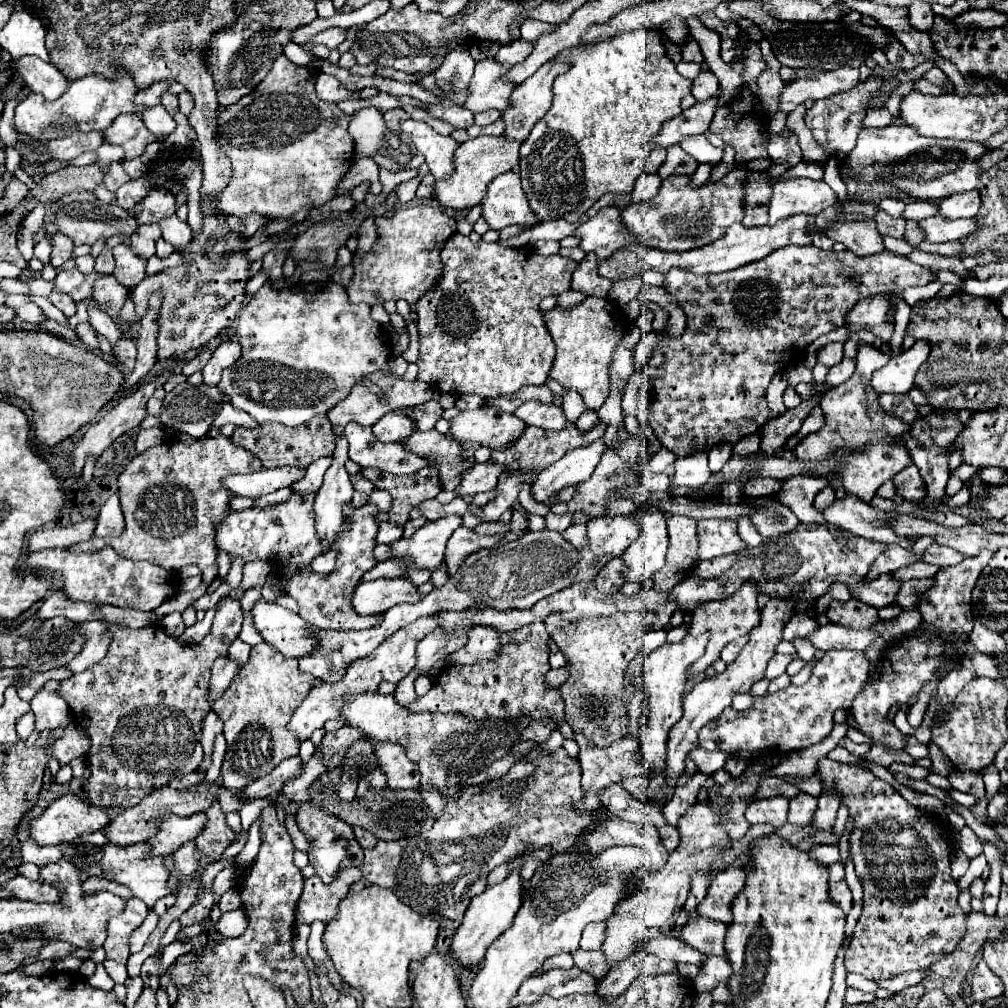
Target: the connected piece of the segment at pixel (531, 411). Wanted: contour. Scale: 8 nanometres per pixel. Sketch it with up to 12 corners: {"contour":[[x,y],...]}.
{"contour":[[526,401],[516,417],[542,429],[566,427],[558,405]]}

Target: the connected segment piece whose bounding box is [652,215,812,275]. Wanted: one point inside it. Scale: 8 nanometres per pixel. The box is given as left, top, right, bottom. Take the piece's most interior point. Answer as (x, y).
(739, 246)

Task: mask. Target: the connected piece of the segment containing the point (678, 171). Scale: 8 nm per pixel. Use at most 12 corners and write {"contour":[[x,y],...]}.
{"contour":[[674,145],[658,169],[662,179],[692,175],[698,163]]}

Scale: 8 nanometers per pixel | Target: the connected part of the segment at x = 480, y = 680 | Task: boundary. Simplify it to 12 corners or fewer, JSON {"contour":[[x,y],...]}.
{"contour":[[542,621],[450,665],[412,713],[564,721]]}

